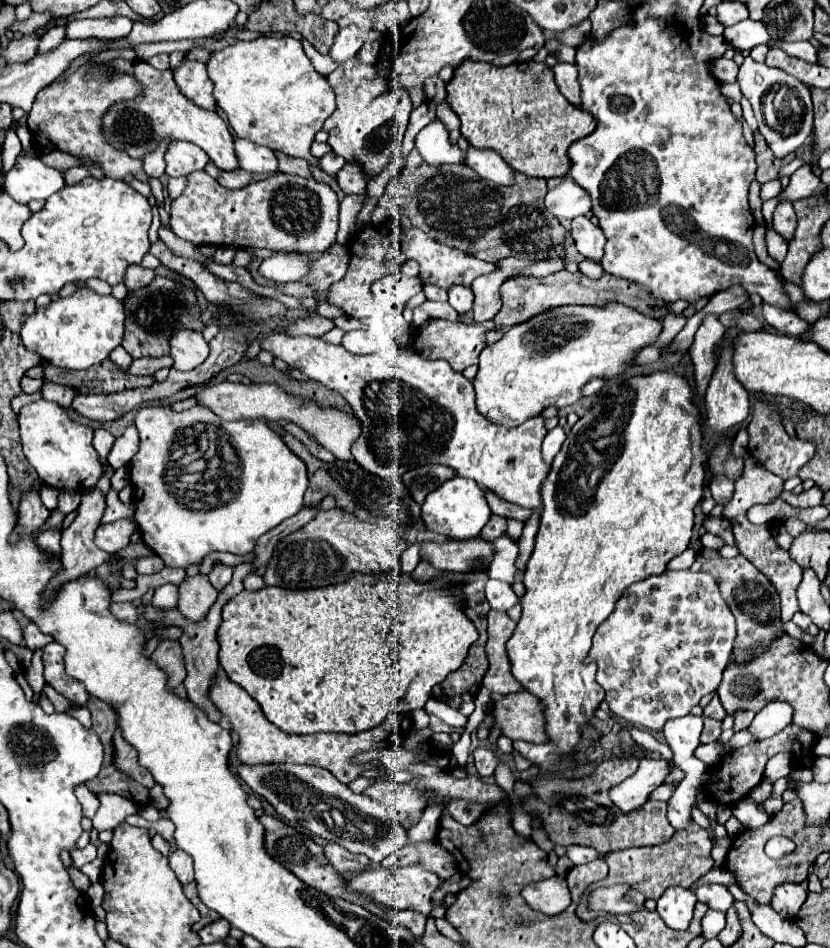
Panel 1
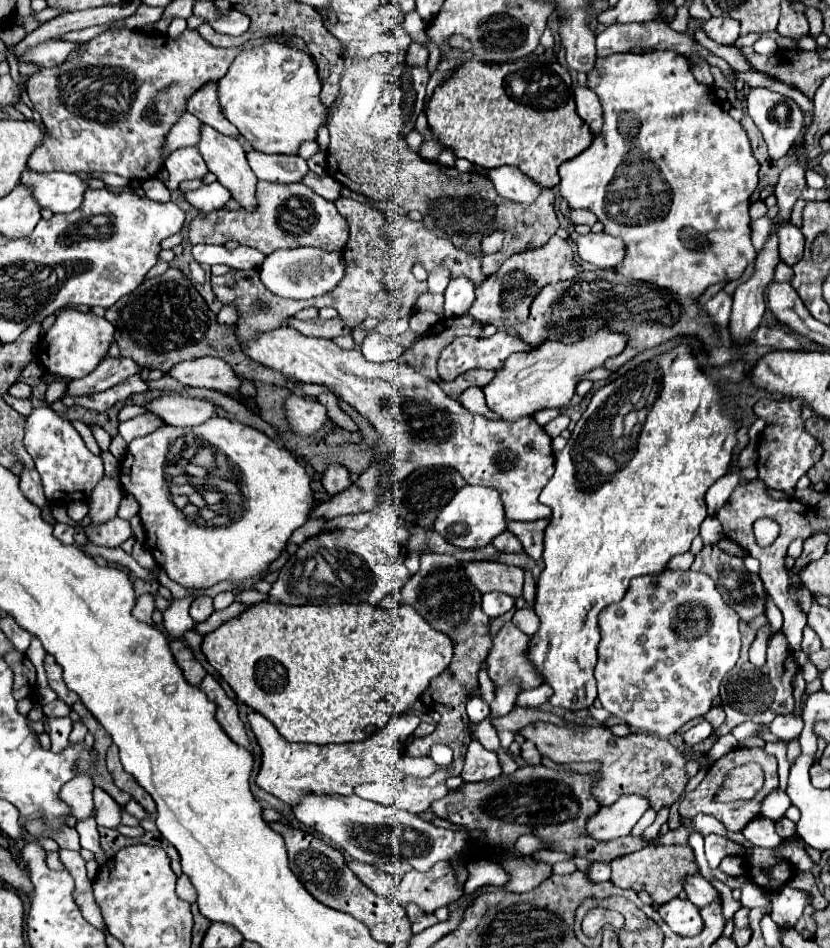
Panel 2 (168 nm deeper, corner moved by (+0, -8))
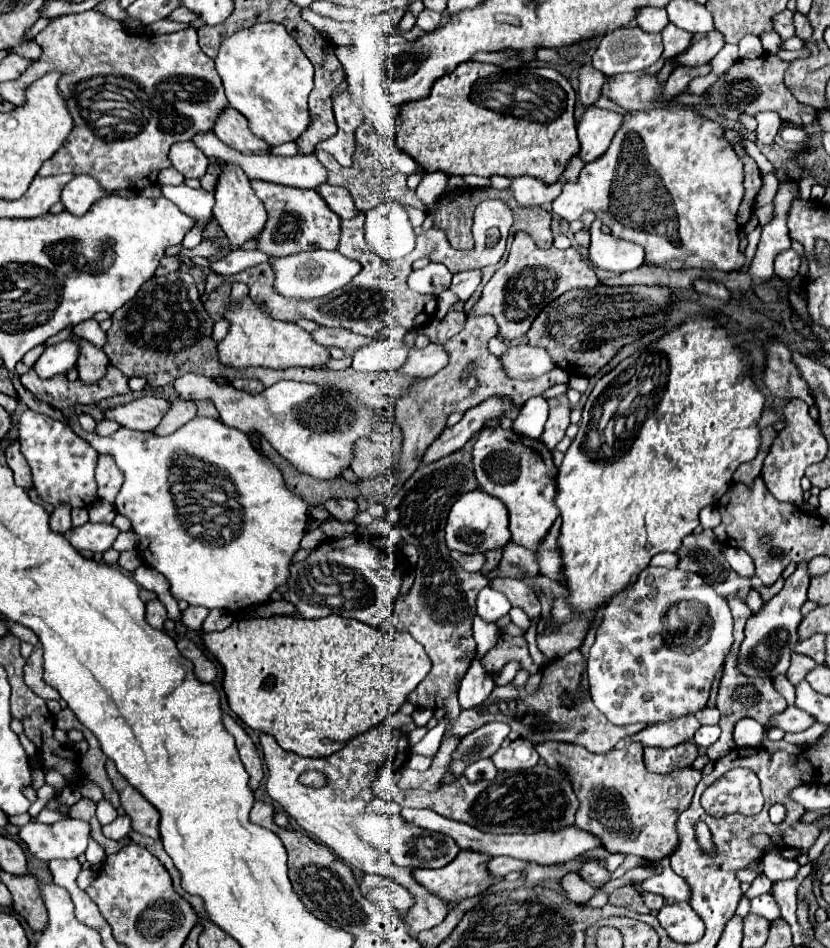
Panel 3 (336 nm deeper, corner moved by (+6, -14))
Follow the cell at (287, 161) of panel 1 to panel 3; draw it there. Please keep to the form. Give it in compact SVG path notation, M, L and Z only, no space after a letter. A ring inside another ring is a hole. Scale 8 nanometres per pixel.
M321 184L315 188L319 196L327 202L327 206L339 216L339 218L353 218L357 214L357 208L353 204L351 194L345 188L331 186L331 184Z

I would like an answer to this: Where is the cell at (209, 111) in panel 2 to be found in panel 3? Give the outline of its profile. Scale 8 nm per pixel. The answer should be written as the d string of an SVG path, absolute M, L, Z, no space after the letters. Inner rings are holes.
M225 108L221 116L217 116L217 124L213 126L213 132L219 136L221 142L225 142L229 148L235 148L239 152L265 152L269 146L251 134L247 128L247 120L233 108Z

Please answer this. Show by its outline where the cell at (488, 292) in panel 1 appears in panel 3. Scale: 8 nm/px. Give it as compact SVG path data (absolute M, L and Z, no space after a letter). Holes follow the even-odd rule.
M517 232L507 262L485 284L481 298L469 312L469 318L489 314L497 320L499 336L505 340L515 340L515 338L525 336L525 332L529 330L535 316L551 300L555 300L557 296L567 292L569 288L579 288L579 286L593 288L597 282L599 280L597 280L593 268L575 248L541 250L535 246L535 242L531 240L529 234Z

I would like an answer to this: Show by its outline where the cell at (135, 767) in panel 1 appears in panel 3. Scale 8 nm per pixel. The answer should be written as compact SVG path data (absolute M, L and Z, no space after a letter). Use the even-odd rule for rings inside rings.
M107 760L105 770L115 786L115 790L119 792L121 798L121 806L125 808L127 816L131 818L131 826L135 832L149 836L149 838L159 838L157 834L157 824L159 824L159 812L129 784L125 782L123 776L119 776L119 772L115 770L113 760Z

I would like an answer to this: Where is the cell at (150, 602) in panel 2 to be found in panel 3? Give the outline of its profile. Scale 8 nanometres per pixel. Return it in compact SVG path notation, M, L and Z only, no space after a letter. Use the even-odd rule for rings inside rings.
M149 600L147 602L147 612L145 612L145 620L147 624L151 624L153 628L163 628L163 604L159 600Z

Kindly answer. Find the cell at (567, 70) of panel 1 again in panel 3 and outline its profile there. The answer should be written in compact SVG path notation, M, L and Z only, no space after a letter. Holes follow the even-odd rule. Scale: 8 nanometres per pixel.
M597 106L585 108L585 112L577 124L577 134L579 134L579 142L581 142L579 158L583 162L591 162L597 156L601 156L607 150L617 128L621 126L621 120L623 118L617 116L617 112L601 110Z

